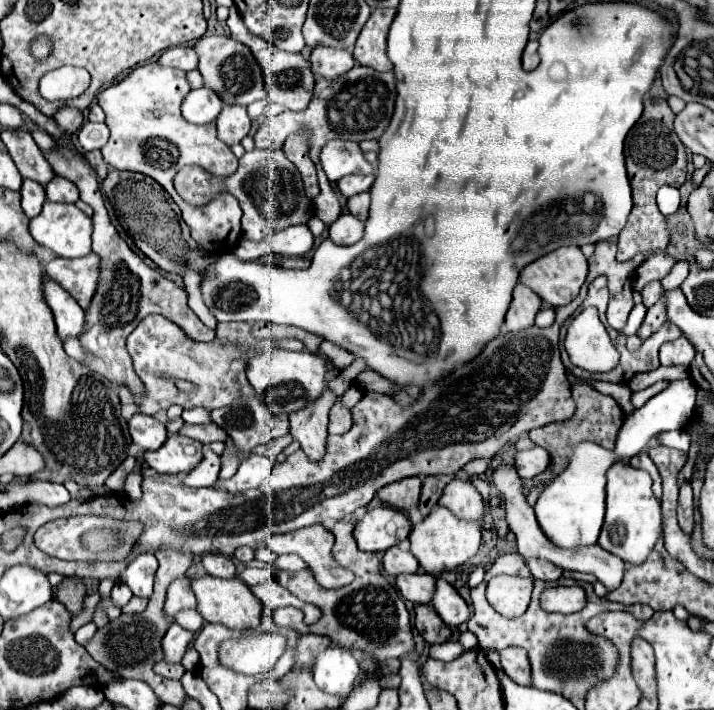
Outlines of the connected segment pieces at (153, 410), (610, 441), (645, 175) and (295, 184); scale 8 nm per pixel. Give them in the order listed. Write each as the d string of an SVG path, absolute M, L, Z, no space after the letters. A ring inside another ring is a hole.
M147 315L127 337L127 351L131 353L135 373L145 385L145 393L137 397L141 413L155 417L171 405L181 405L183 409L203 407L213 411L231 405L239 397L251 397L253 387L245 377L245 365L253 353L247 345L239 349L215 349L215 345L217 343L193 341L179 325L161 315ZM179 379L195 383L199 387L199 395L181 393L175 387L175 381Z
M573 383L571 385L571 393L573 393L573 401L577 405L575 409L575 415L569 419L569 421L563 421L563 423L551 423L551 425L545 425L545 427L539 427L539 429L533 429L529 433L529 439L547 449L549 455L551 455L551 463L549 467L545 469L545 473L529 479L523 483L523 493L525 497L529 495L529 491L541 483L549 483L553 481L555 475L559 475L565 465L567 465L567 455L569 455L569 447L573 447L575 443L579 441L593 441L605 449L613 449L615 447L615 439L617 439L617 433L623 425L623 409L619 407L619 403L613 399L613 397L607 397L607 395L601 395L597 391L593 391L587 383Z
M645 99L645 111L635 127L629 131L625 141L625 161L627 175L633 189L633 209L625 229L619 233L619 261L629 261L633 255L650 255L659 251L665 252L669 245L669 227L661 215L655 195L661 185L679 187L685 181L687 157L685 147L673 131L675 113L669 109L665 99Z
M253 149L239 159L239 169L221 179L223 191L237 197L243 209L243 237L251 241L261 241L263 237L281 231L291 225L307 223L311 217L311 203L305 197L301 175L293 163L283 155L283 151Z

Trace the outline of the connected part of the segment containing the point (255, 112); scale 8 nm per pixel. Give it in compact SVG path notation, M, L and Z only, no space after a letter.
M265 89L265 97L263 97L263 99L257 99L257 101L253 101L253 103L247 105L248 115L251 116L252 119L251 129L248 133L251 139L253 139L255 133L259 131L261 123L263 123L265 119L271 119L271 117L273 117L273 105L281 104L273 103L270 100L269 95L267 95L267 89Z

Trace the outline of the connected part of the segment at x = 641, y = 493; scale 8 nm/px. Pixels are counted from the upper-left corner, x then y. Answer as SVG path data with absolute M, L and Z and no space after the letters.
M617 463L607 471L607 515L599 535L599 545L621 557L629 565L643 565L653 545L663 537L661 503L651 491L651 477L641 469Z

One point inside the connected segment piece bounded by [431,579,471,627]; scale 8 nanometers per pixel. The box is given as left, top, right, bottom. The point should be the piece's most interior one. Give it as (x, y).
(447, 602)

